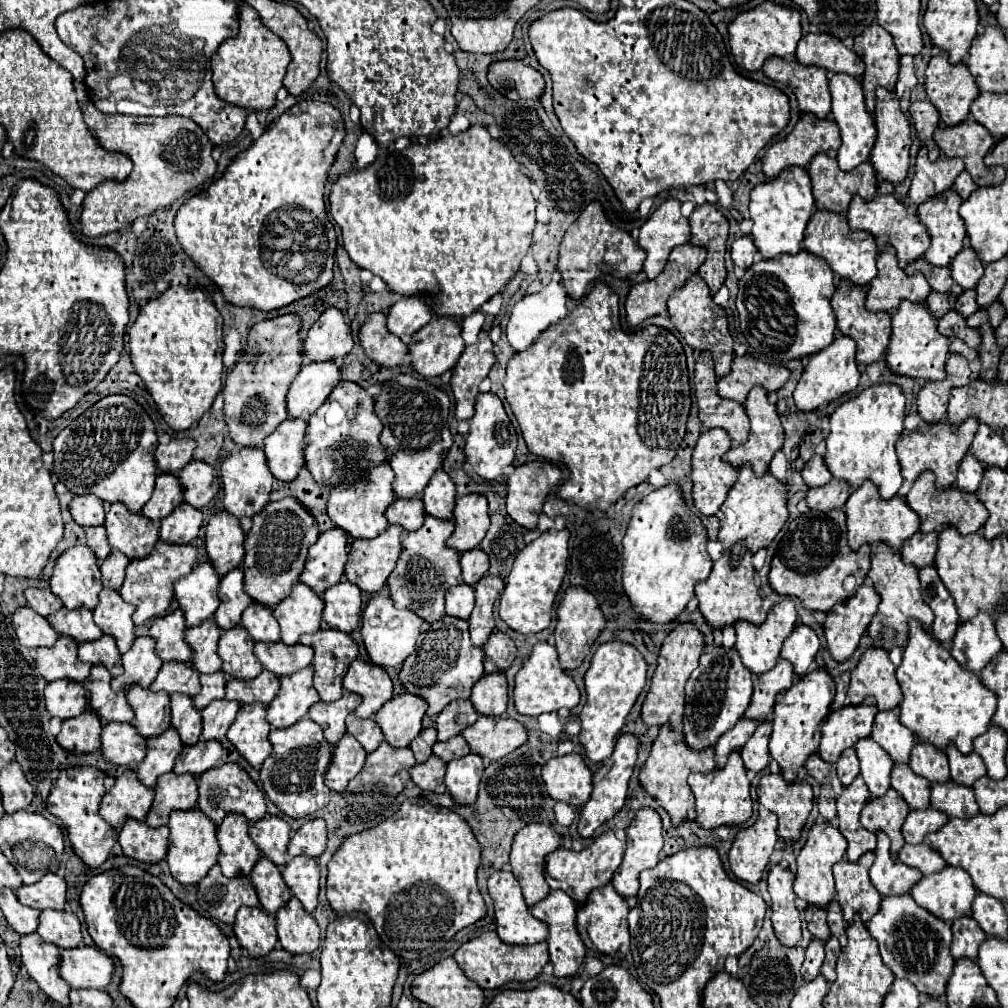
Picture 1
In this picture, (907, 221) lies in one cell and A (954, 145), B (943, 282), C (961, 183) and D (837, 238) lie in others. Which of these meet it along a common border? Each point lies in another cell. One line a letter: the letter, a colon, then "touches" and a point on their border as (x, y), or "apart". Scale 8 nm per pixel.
A: apart
B: touches (913, 261)
C: apart
D: touches (862, 231)

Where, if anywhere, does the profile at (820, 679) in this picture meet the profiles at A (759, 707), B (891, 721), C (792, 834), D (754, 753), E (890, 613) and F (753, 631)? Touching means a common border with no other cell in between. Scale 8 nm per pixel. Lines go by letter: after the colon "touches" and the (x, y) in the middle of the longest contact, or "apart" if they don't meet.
A: touches (779, 695)
B: apart
C: touches (786, 780)
D: touches (769, 739)
E: apart
F: apart

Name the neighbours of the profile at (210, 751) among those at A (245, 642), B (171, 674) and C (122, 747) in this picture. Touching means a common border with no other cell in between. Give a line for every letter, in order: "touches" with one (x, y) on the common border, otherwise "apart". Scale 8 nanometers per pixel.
A: apart
B: apart
C: apart

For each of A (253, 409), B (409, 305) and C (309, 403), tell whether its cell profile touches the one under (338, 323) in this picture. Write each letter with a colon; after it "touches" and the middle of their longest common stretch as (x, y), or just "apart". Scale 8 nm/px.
A: touches (302, 350)
B: apart
C: touches (323, 361)

